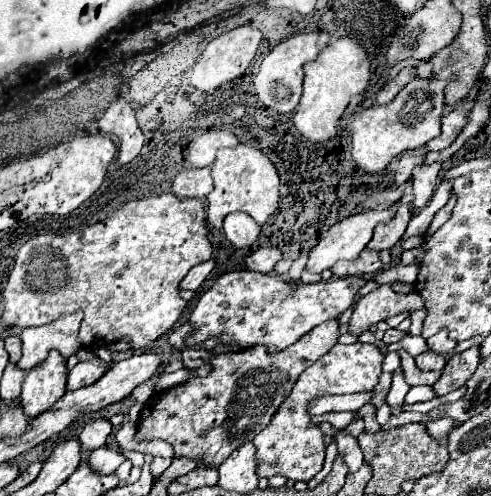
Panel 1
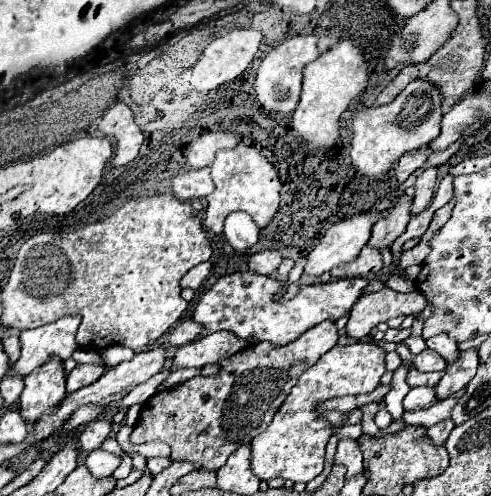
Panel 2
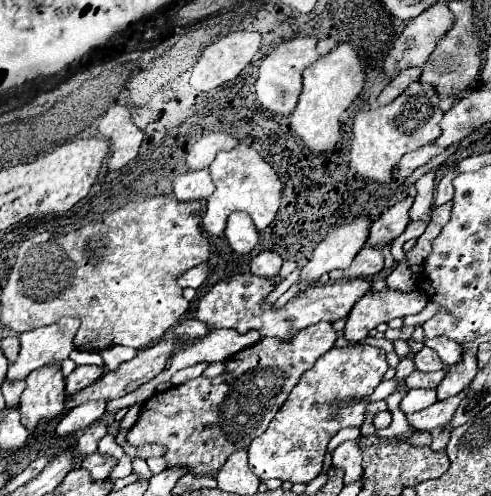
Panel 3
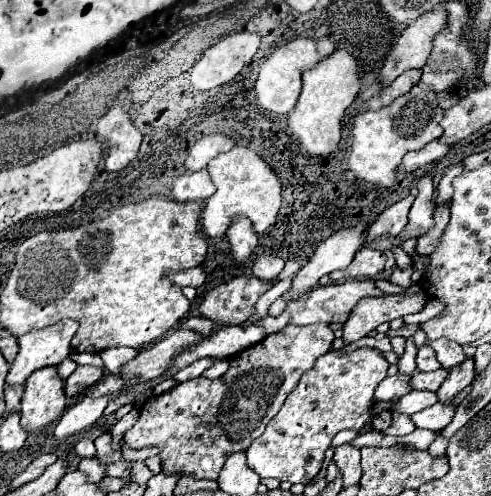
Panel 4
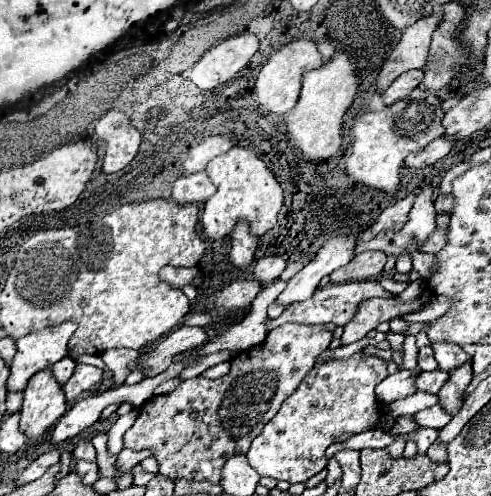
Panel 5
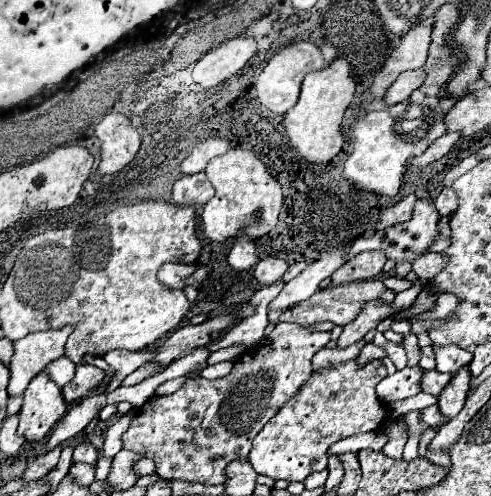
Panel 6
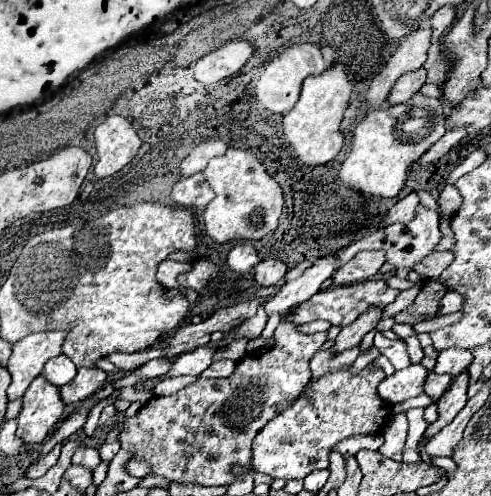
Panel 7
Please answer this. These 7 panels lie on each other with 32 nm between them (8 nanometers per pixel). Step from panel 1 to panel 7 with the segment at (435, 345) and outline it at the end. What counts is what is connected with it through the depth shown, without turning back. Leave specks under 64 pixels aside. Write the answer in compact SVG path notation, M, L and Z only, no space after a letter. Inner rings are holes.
M458 348L440 350L434 372L436 374L450 374L452 378L456 378L458 374L462 374L462 372L468 370L468 366L472 364L472 360L474 360L472 352L464 352L464 350L458 350Z

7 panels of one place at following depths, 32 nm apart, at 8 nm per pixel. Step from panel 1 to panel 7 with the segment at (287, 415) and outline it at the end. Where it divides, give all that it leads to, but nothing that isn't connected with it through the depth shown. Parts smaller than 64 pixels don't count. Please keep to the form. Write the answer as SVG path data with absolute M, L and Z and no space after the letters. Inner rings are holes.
M344 368L314 382L312 388L306 388L298 404L292 404L282 416L270 420L254 438L254 470L284 480L306 478L316 468L328 468L332 448L344 438L356 434L380 434L390 418L388 404L378 396L378 384L384 378L386 374L382 370L364 368L360 374L350 376Z

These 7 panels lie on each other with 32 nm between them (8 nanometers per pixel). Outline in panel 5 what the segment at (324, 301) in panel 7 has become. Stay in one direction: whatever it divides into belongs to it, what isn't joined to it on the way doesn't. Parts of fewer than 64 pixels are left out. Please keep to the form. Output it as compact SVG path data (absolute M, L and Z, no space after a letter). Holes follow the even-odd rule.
M362 280L362 282L348 282L348 284L328 284L324 288L318 288L308 300L298 302L298 304L290 304L278 320L268 320L266 326L268 330L286 324L286 322L296 322L296 324L324 324L324 322L334 322L336 326L346 326L354 314L358 312L360 302L370 300L370 298L392 298L394 294L390 294L388 290L384 290L380 286L378 280Z

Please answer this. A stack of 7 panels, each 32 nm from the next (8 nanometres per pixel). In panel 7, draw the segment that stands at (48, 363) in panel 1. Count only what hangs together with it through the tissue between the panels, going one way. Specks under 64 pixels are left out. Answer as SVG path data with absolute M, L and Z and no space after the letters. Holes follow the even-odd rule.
M38 376L24 394L16 436L24 440L24 444L40 444L64 414L66 406L60 400L58 388L46 382L44 376Z

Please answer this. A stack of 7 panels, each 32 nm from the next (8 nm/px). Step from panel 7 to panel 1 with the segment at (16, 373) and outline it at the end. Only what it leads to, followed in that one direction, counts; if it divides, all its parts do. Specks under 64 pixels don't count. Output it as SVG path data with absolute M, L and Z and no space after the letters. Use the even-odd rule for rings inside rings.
M82 312L60 316L58 320L22 330L22 358L16 364L24 374L34 366L42 364L52 350L58 350L64 358L72 356L80 348L78 328L82 322Z

